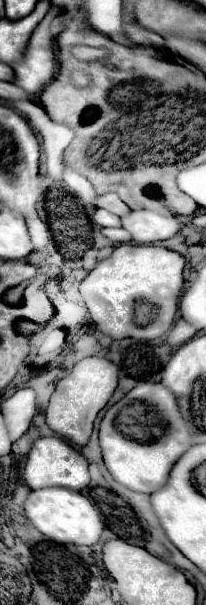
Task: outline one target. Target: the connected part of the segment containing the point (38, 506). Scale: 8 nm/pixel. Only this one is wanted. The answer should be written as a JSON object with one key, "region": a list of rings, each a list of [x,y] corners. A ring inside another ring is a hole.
{"region":[[[43,488],[43,490],[33,490],[29,492],[25,504],[23,504],[25,516],[29,518],[29,522],[41,532],[45,534],[49,540],[57,542],[57,544],[81,544],[81,546],[91,546],[95,542],[99,542],[101,532],[105,528],[105,520],[103,514],[97,510],[97,506],[93,504],[91,498],[67,490],[67,488]]]}

